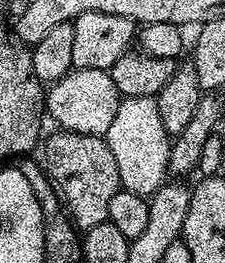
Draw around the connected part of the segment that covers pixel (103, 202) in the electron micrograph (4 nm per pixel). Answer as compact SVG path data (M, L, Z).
M61 129L55 132L46 143L44 170L50 177L50 184L62 198L66 214L73 219L75 227L79 229L107 222L108 205L114 194L120 190L116 157L112 157L112 149L108 149L105 138L101 135Z

